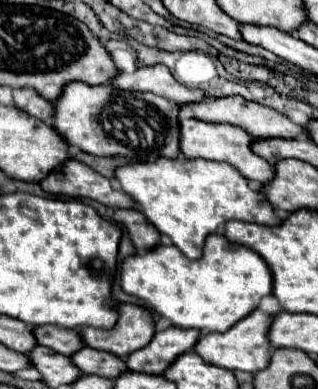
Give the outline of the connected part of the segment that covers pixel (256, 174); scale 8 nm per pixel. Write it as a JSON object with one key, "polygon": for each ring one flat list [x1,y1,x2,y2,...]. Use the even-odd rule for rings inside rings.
{"polygon":[[179,118,179,148,187,158,205,158,205,160,217,160,217,162,227,162,231,164,235,170,239,170,239,174,243,174,247,180,265,184,273,178,273,166,263,160,261,156,255,156,249,148,251,144,251,136,239,128,239,126,231,126,231,124,211,124,211,122,203,122,203,120,195,120,195,118]]}

